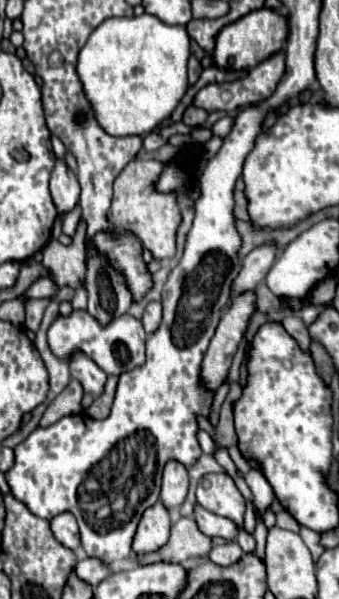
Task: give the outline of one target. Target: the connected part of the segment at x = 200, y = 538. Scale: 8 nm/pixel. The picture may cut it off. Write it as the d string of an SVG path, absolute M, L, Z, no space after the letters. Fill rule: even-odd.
M180 518L172 524L170 540L152 554L136 554L140 564L152 562L184 562L192 556L206 556L212 550L212 542L206 534L202 534L192 518Z

